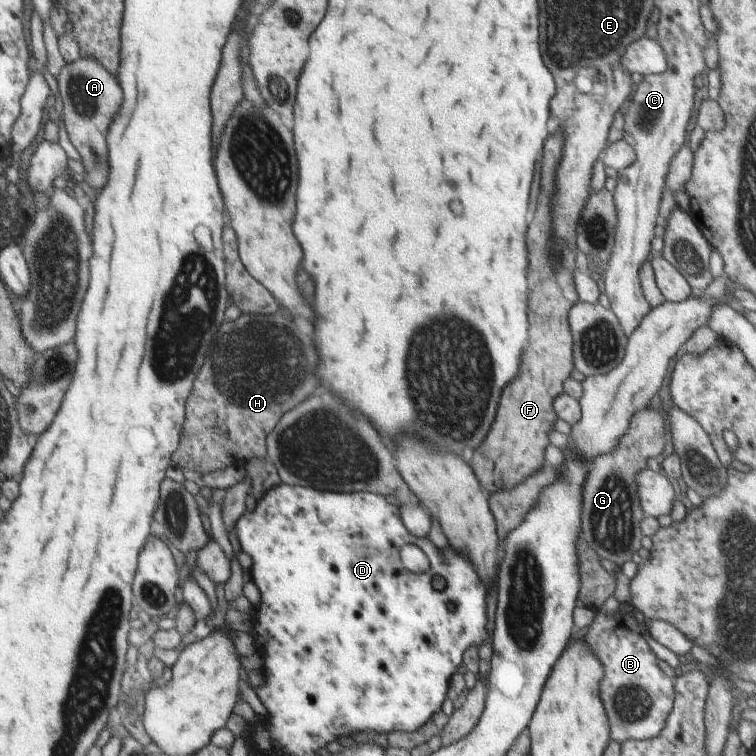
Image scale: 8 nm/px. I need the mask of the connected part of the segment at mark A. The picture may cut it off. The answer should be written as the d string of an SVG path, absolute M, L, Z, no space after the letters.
M81 58L66 64L57 78L59 96L64 102L64 125L70 141L82 158L82 177L97 192L107 184L107 130L113 122L113 114L121 102L121 88L115 76L95 58Z

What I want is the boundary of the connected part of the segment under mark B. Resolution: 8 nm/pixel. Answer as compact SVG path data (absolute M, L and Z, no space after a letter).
M633 608L627 614L597 614L583 640L605 670L601 698L605 698L604 710L611 710L609 720L613 722L613 741L621 744L656 737L667 724L676 690L673 690L671 680L657 668L653 652L639 634Z

